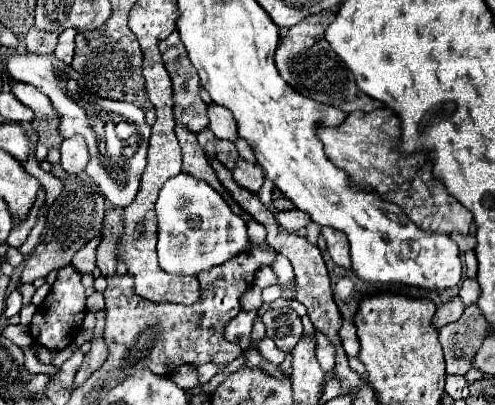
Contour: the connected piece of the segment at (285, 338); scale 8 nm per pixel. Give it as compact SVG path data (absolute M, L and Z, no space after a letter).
M292 307L270 309L262 315L262 321L266 325L266 337L270 337L282 351L290 353L294 337L298 339L302 335L302 321L298 313Z

